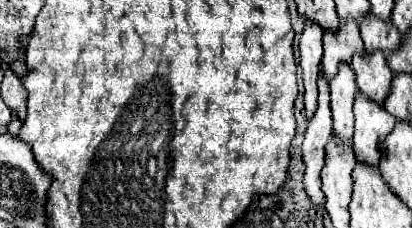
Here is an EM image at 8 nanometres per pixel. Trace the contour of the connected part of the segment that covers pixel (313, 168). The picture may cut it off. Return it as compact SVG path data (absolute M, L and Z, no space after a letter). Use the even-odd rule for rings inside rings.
M319 77L319 107L309 121L303 141L303 161L305 161L305 175L303 185L305 191L315 207L325 205L325 197L321 191L321 169L325 163L325 145L331 139L331 107L329 107L329 85Z

